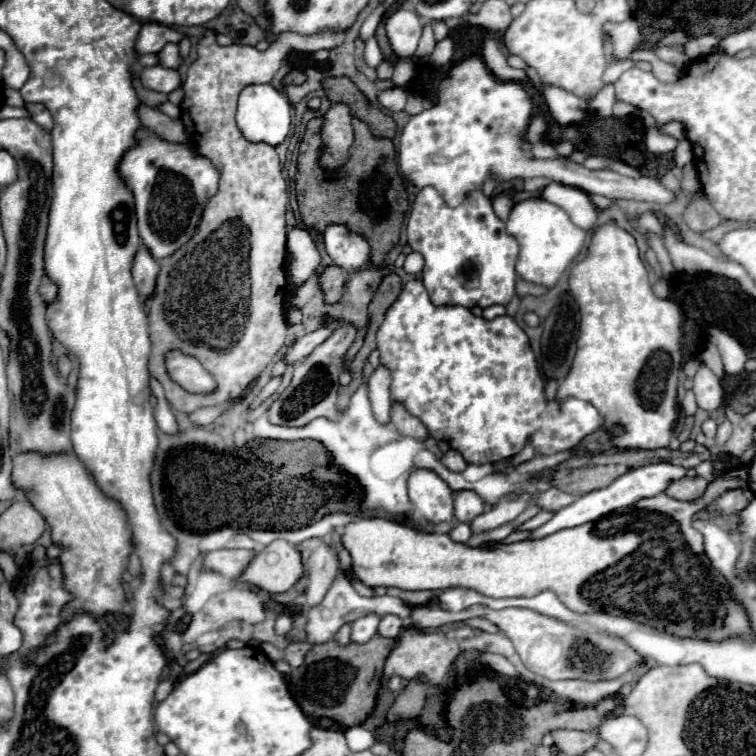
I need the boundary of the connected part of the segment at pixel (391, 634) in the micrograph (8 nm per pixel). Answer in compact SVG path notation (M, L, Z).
M386 615L382 617L380 621L380 629L378 629L378 635L380 637L388 637L388 639L396 639L402 631L402 619L396 617L396 615Z

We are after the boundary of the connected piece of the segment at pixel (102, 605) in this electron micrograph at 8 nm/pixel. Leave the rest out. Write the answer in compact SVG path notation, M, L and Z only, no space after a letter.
M18 453L14 455L12 483L46 519L52 543L58 547L72 547L70 563L62 567L62 587L72 593L72 601L68 601L60 613L62 621L68 623L80 613L90 613L98 621L106 621L106 615L120 619L126 601L122 575L134 553L124 507L100 491L90 471L74 453Z

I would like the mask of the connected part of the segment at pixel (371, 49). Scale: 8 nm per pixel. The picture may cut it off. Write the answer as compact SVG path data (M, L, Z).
M372 37L370 41L366 41L366 49L364 49L364 61L366 61L366 65L368 67L378 67L382 61L384 61L384 57L382 57L382 53L380 53L380 49L378 49L378 43L376 43L376 39Z

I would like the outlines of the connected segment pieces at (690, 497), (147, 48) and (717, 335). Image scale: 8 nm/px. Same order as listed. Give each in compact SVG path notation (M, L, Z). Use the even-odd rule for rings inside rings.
M682 477L678 481L674 481L668 489L668 495L672 493L672 487L674 487L674 493L672 493L672 499L680 499L680 501L694 501L698 499L704 491L706 491L706 479L702 477Z
M146 23L142 25L138 39L136 39L136 51L138 53L158 53L166 43L178 43L184 35L176 33L174 29L158 23Z
M710 327L708 329L708 341L718 347L722 363L724 363L724 371L728 375L738 375L744 369L744 363L748 357L744 353L742 345L732 335L728 335L726 331L722 331L718 327Z

